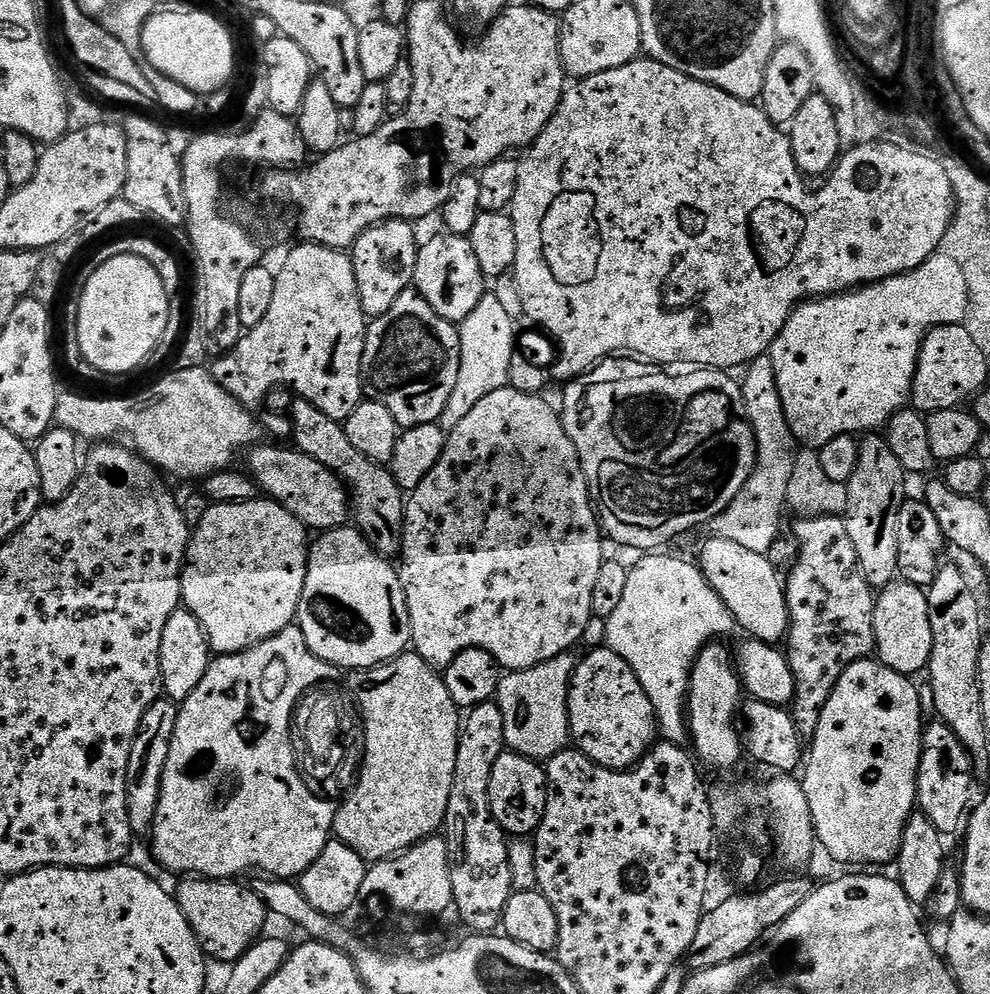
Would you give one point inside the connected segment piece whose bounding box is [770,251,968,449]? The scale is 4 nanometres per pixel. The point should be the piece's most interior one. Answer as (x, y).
(844, 364)

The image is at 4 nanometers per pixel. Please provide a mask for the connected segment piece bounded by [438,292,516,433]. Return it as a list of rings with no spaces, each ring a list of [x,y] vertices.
[[[492,292],[480,299],[478,306],[461,321],[459,331],[461,360],[458,378],[438,421],[445,433],[452,432],[482,398],[508,384],[510,360],[516,353],[514,322],[503,302]]]

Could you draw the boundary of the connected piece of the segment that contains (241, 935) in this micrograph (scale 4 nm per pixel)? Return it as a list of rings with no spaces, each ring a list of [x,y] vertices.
[[[187,877],[174,892],[180,915],[186,918],[189,929],[196,935],[197,945],[205,957],[221,960],[224,966],[236,963],[250,946],[261,939],[264,923],[270,920],[268,907],[262,902],[255,887],[230,880],[206,880],[204,877]]]

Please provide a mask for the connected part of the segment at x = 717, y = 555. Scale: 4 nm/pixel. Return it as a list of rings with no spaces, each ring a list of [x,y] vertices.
[[[726,538],[705,539],[703,543],[700,548],[698,567],[718,594],[718,598],[726,604],[730,614],[736,619],[737,625],[741,629],[745,628],[748,631],[745,633],[753,640],[764,640],[768,644],[779,643],[787,635],[788,607],[785,604],[783,579],[776,572],[777,565],[768,556],[754,554],[754,550],[745,550],[735,542],[726,542]]]

